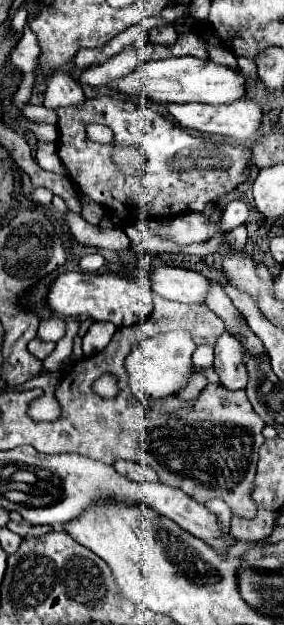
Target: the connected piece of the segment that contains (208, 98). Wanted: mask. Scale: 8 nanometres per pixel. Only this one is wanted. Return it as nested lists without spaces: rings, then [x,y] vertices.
[[[179,57],[179,59],[161,59],[147,61],[137,71],[115,79],[107,85],[113,91],[121,93],[147,93],[157,103],[209,103],[209,105],[225,105],[233,103],[247,95],[247,79],[241,71],[231,67],[195,59],[195,57]]]

